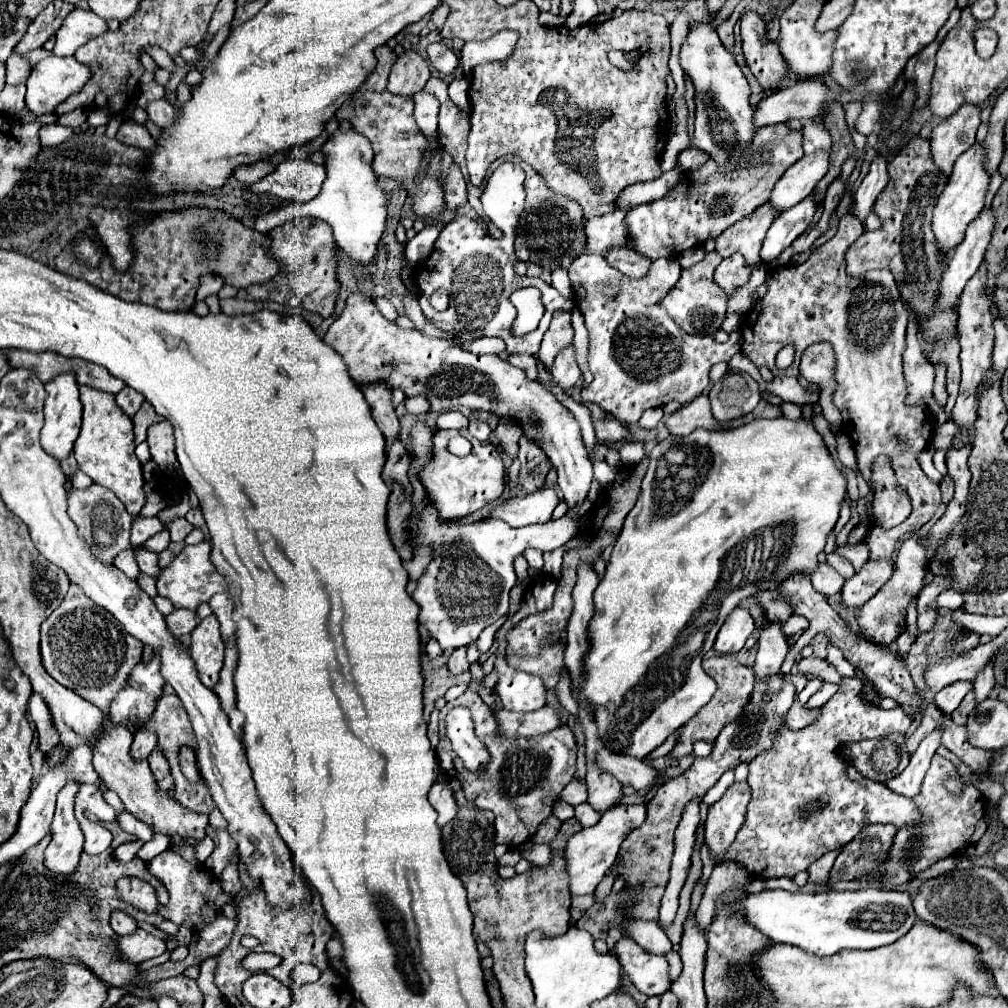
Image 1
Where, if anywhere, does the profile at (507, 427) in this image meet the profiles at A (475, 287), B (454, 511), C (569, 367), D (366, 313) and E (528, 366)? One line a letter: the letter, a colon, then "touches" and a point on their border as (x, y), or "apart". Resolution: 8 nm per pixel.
A: apart
B: touches (499, 445)
C: apart
D: touches (515, 422)
E: apart

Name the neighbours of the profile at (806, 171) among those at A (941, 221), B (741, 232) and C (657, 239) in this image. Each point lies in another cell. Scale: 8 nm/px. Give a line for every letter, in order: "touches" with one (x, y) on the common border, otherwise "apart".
A: apart
B: touches (772, 207)
C: touches (782, 175)

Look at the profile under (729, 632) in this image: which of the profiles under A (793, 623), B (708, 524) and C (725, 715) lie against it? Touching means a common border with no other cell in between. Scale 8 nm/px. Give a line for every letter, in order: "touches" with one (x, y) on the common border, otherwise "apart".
A: apart
B: touches (722, 624)
C: touches (726, 654)

